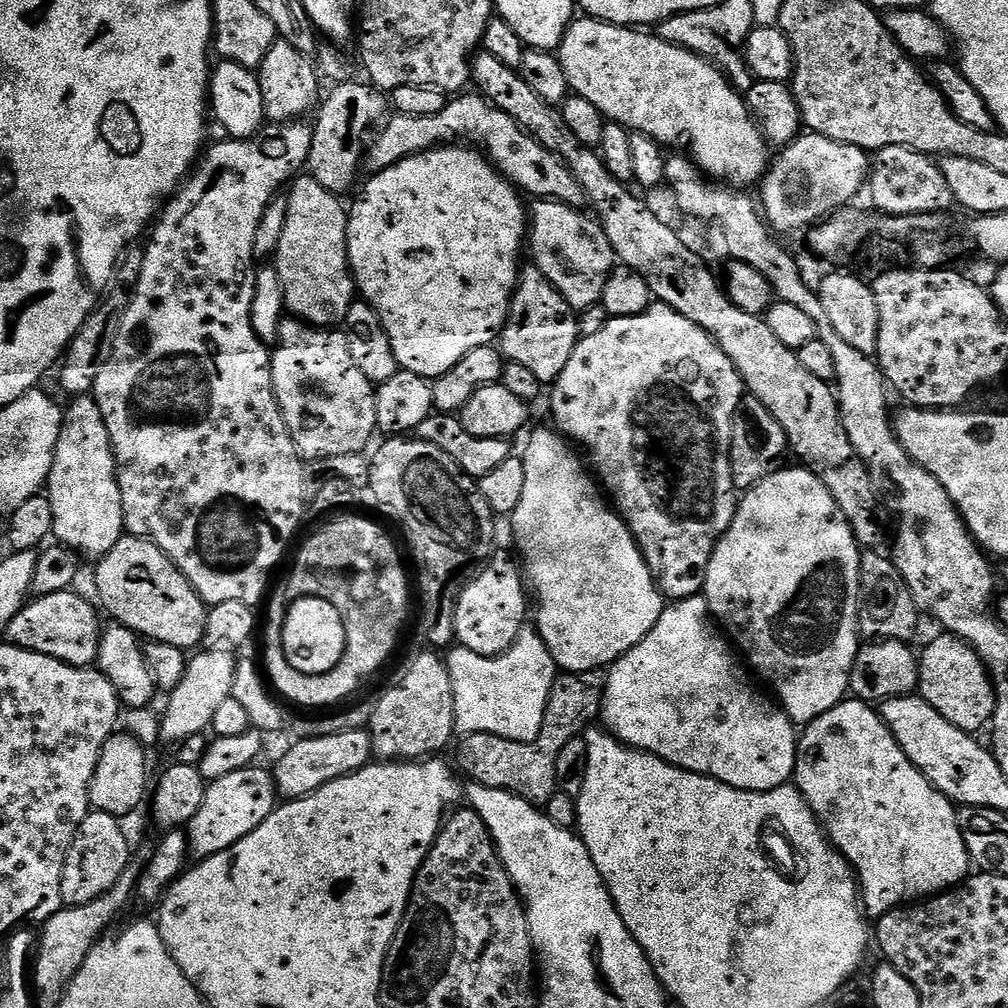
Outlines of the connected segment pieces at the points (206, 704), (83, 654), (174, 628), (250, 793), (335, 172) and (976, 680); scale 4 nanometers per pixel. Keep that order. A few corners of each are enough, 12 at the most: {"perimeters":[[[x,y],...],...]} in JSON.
{"perimeters":[[[197,651],[167,697],[160,735],[212,727],[232,696],[237,657]],[[76,590],[29,599],[7,643],[95,665],[102,623]],[[157,544],[103,553],[103,611],[145,641],[195,649],[208,608]],[[261,766],[204,789],[186,825],[188,851],[206,860],[258,830],[278,806]],[[340,82],[315,113],[307,175],[345,194],[385,115],[371,83]],[[939,635],[919,653],[918,694],[958,730],[996,709],[969,644]]]}

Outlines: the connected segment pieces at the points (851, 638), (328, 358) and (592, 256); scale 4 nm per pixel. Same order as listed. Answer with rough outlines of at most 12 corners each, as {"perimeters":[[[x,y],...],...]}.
{"perimeters":[[[803,466],[739,497],[702,595],[806,726],[850,692],[860,554]],[[281,319],[272,388],[305,461],[363,453],[376,388],[343,331]],[[537,199],[531,263],[571,308],[600,303],[617,263],[587,211]]]}

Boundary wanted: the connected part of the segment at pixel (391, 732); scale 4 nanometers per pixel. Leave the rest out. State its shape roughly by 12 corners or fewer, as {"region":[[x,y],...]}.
{"region":[[420,652],[370,712],[372,755],[415,762],[456,732],[448,665]]}

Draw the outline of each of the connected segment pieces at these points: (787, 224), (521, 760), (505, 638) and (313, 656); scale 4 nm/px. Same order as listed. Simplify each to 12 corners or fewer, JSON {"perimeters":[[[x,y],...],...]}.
{"perimeters":[[[801,134],[759,185],[773,233],[800,232],[865,191],[870,156]],[[603,671],[557,675],[534,742],[461,739],[469,781],[537,806],[566,742],[599,717]],[[489,559],[456,598],[455,643],[503,656],[526,626],[517,561]],[[334,604],[287,605],[284,653],[301,677],[338,666],[346,630]]]}

